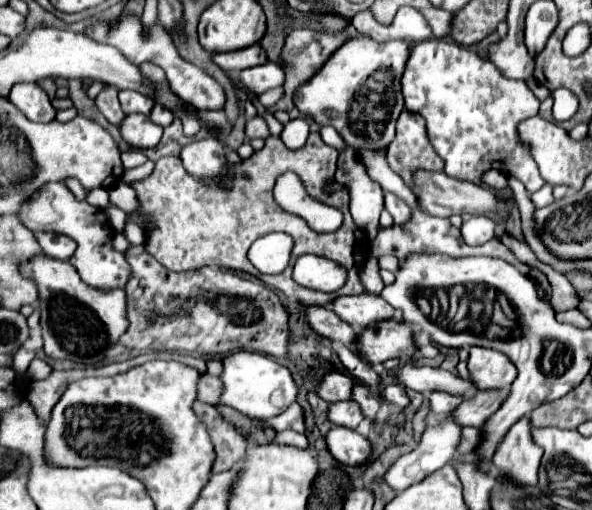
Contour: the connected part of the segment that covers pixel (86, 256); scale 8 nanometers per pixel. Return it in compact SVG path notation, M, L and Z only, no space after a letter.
M46 183L42 185L36 195L32 195L28 201L24 201L18 209L18 217L24 227L28 227L32 233L36 231L54 231L60 235L68 235L77 243L77 249L70 259L70 263L78 271L84 283L90 283L94 287L120 287L124 289L124 283L128 281L128 263L124 263L124 255L112 249L112 229L106 223L104 211L98 207L88 205L86 201L78 201L72 191L64 183Z

